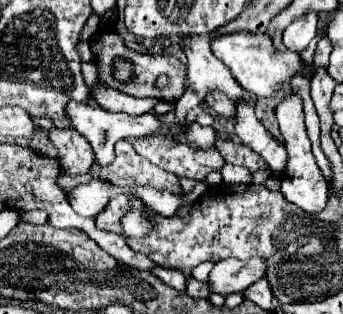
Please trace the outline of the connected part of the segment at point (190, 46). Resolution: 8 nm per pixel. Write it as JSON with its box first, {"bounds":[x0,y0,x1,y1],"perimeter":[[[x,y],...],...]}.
{"bounds":[176,35,250,123],"perimeter":[[[208,35],[182,37],[182,51],[184,51],[184,55],[188,57],[188,83],[190,83],[190,85],[188,85],[188,91],[182,95],[182,99],[176,101],[176,117],[178,117],[180,123],[184,121],[186,111],[192,109],[192,107],[196,107],[196,105],[204,99],[204,95],[206,95],[208,91],[212,91],[212,89],[224,91],[232,101],[242,101],[242,99],[248,99],[248,97],[250,97],[250,93],[244,91],[244,89],[236,83],[236,79],[232,77],[232,73],[228,71],[228,67],[226,67],[220,59],[216,59],[216,57],[212,55],[212,51],[210,51],[210,37],[208,37]]]}

